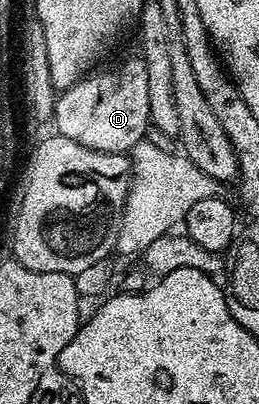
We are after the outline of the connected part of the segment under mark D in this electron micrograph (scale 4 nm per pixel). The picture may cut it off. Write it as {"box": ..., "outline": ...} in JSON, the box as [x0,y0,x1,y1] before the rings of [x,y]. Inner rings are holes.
{"box":[52,57,151,155],"outline":[[[134,57],[123,67],[97,71],[87,74],[57,96],[52,123],[58,126],[55,127],[57,134],[93,151],[113,155],[130,153],[138,142],[145,140],[146,128],[151,126],[146,67],[141,58]]]}

